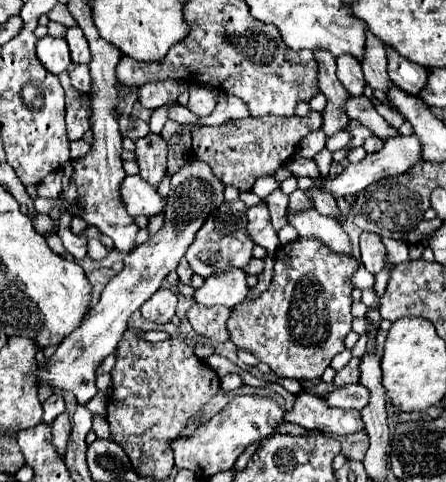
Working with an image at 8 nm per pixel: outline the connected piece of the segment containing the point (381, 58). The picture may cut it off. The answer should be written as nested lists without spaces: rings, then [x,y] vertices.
[[[367,31],[367,43],[363,53],[363,75],[369,87],[387,91],[391,85],[391,79],[387,75],[387,59],[385,59],[385,45],[381,39],[377,39],[371,31]]]

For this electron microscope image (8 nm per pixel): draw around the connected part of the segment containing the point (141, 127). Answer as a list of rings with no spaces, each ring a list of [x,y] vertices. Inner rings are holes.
[[[125,115],[125,117],[119,117],[119,125],[121,125],[121,135],[131,141],[137,141],[137,139],[149,135],[149,125],[141,119]]]

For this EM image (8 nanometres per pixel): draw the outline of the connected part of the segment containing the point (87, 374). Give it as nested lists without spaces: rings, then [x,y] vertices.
[[[191,157],[175,175],[171,175],[169,201],[163,211],[165,225],[147,243],[139,245],[125,257],[123,271],[107,283],[99,303],[87,311],[83,323],[63,339],[47,365],[37,371],[39,381],[45,381],[49,387],[71,391],[81,405],[97,395],[95,369],[117,349],[131,313],[135,313],[161,287],[167,273],[177,267],[189,249],[207,215],[211,215],[211,211],[223,203],[223,189],[225,187],[219,183],[219,179],[211,175],[211,167],[207,167],[207,163],[199,163],[195,157]]]

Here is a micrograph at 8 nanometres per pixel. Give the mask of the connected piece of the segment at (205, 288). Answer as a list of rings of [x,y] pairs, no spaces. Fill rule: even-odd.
[[[225,269],[215,275],[209,275],[203,285],[193,293],[193,299],[199,305],[225,305],[235,307],[247,297],[247,283],[245,283],[243,269]]]

